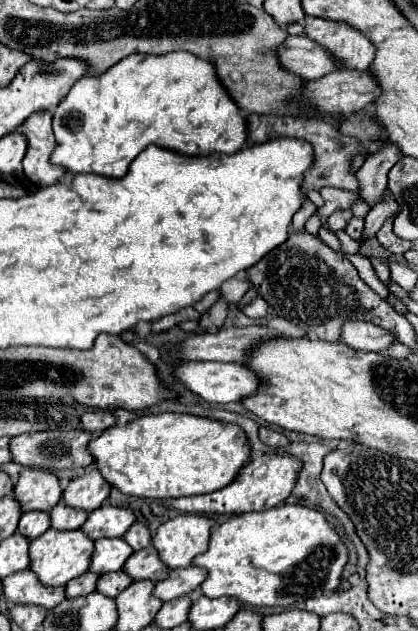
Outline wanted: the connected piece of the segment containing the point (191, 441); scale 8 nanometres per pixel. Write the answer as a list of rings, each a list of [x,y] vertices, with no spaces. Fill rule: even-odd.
[[[143,414],[129,424],[115,424],[89,442],[97,470],[123,494],[169,500],[215,492],[227,486],[249,458],[249,442],[235,424],[191,414]]]

